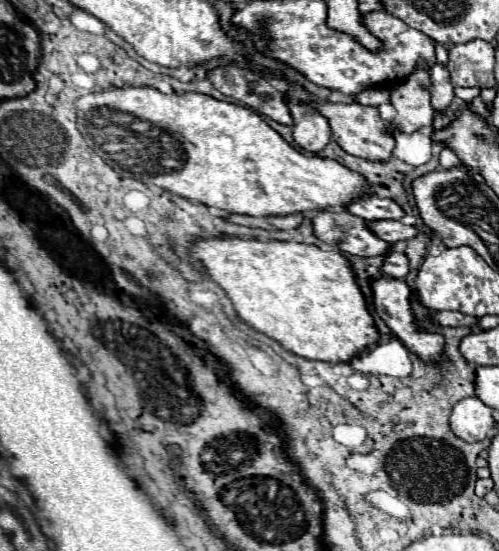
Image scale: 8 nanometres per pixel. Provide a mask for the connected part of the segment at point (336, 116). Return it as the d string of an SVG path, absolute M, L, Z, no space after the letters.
M316 101L314 107L328 119L332 127L332 141L336 141L346 153L368 159L368 161L388 161L394 151L394 137L386 133L386 123L382 121L376 107L366 107L360 103L344 105L344 103L330 103L330 101Z

